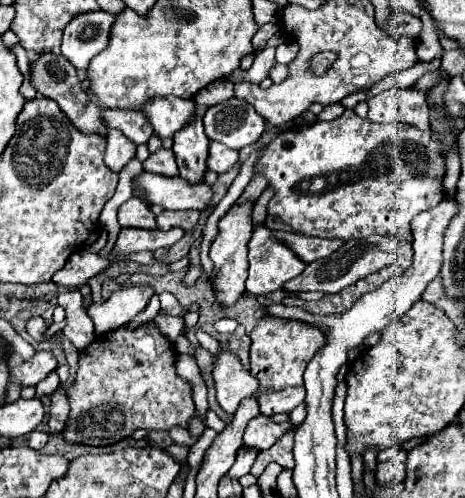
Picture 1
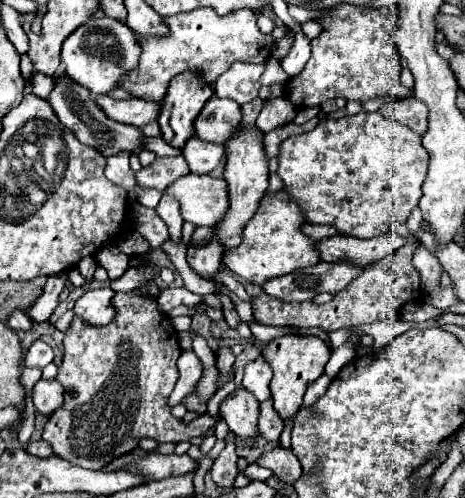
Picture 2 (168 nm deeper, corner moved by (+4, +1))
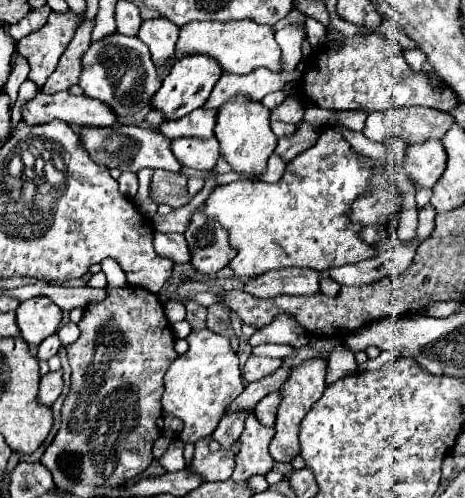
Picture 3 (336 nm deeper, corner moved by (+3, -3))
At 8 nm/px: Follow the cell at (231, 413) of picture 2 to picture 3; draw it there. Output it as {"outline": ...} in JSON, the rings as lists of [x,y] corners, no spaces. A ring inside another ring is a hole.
{"outline":[[[254,412],[246,416],[244,432],[238,440],[240,448],[236,452],[236,468],[234,468],[232,480],[244,482],[254,474],[268,474],[272,470],[274,460],[268,452],[272,436],[274,436],[274,428],[262,426],[256,420]]]}

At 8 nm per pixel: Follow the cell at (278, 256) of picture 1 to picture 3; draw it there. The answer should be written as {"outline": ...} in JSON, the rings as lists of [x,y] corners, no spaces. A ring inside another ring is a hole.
{"outline":[[[326,126],[322,128],[320,138],[312,148],[308,148],[306,152],[298,154],[292,162],[288,162],[284,176],[276,184],[238,180],[216,186],[210,192],[210,196],[204,200],[202,212],[204,216],[218,220],[228,232],[230,244],[236,250],[236,256],[228,264],[232,272],[240,278],[256,278],[268,271],[292,268],[292,266],[324,272],[330,266],[352,264],[374,256],[372,246],[358,240],[358,232],[362,230],[362,226],[352,224],[348,220],[350,204],[366,190],[370,178],[368,162],[370,158],[356,154],[334,128]]]}

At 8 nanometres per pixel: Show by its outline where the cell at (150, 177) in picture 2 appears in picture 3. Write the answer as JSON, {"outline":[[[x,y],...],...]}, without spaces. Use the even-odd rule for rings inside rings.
{"outline":[[[154,170],[154,178],[150,182],[150,198],[156,204],[180,208],[182,204],[188,202],[186,176],[168,170]]]}

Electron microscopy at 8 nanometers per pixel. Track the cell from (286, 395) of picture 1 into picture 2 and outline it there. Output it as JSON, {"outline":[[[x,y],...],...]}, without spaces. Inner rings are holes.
{"outline":[[[259,356],[257,360],[253,360],[253,362],[249,362],[249,364],[245,366],[245,376],[243,376],[243,382],[241,382],[241,384],[243,384],[259,402],[263,402],[263,400],[271,398],[271,390],[269,390],[271,376],[273,376],[273,372],[271,372],[269,362],[267,362],[263,356]]]}

